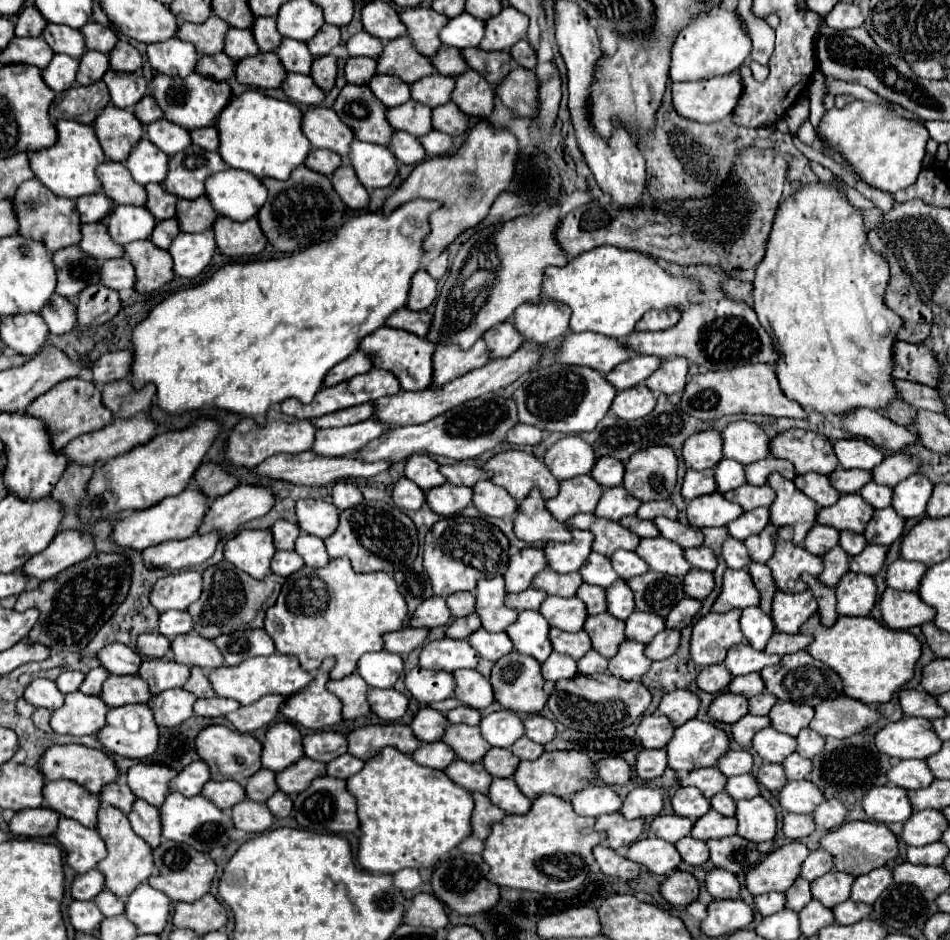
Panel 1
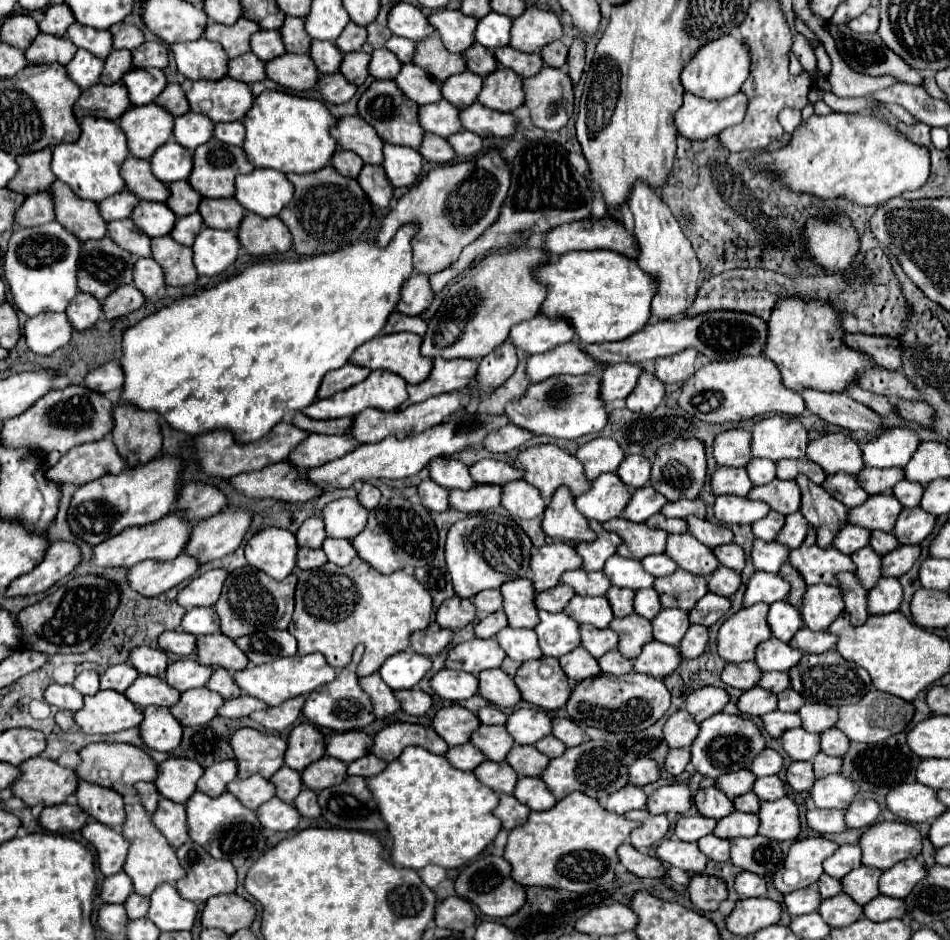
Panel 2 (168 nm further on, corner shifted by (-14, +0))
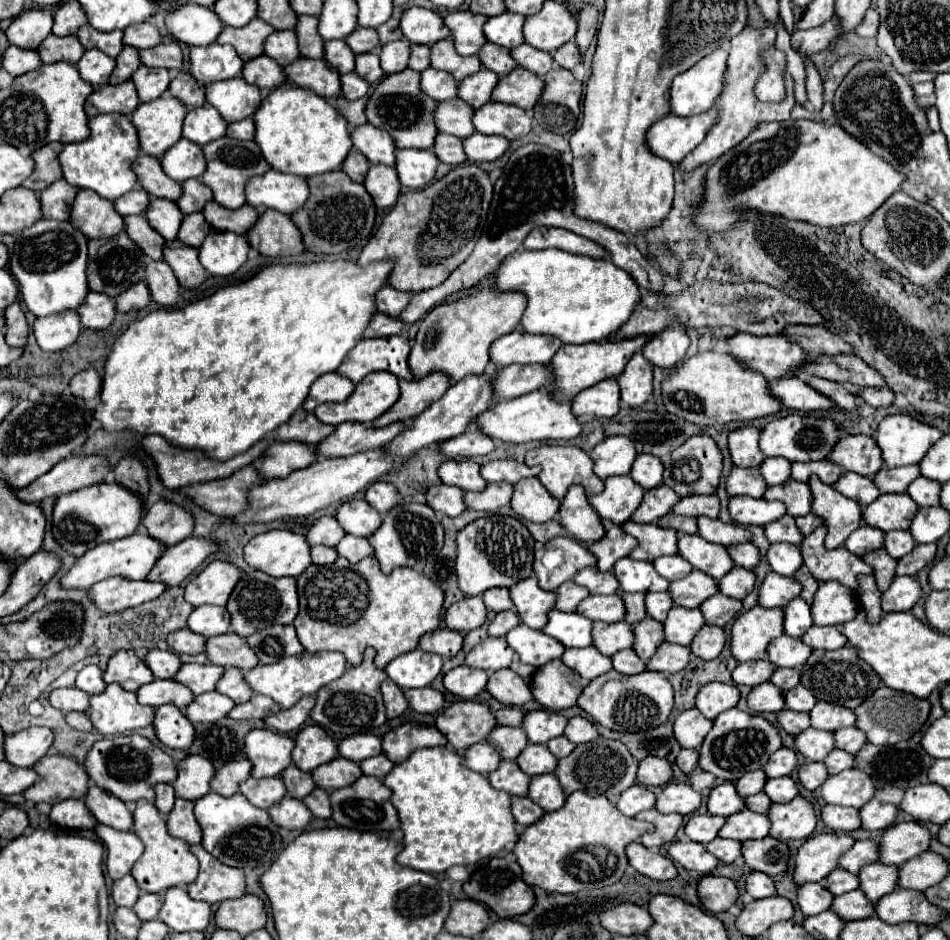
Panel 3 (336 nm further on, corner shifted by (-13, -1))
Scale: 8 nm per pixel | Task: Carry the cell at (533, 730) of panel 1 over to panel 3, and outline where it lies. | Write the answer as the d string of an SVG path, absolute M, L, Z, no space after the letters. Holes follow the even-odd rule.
M572 717L566 725L566 731L564 735L572 741L572 743L588 743L592 739L598 737L598 731L596 731L596 725L584 717Z

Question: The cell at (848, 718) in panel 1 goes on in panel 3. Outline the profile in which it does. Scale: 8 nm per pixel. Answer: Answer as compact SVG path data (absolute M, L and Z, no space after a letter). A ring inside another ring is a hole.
M878 687L878 691L874 691L874 695L870 699L866 699L866 703L862 703L854 709L854 713L856 713L854 727L858 727L870 743L894 745L898 741L910 739L914 733L918 733L922 729L928 713L930 713L930 703L926 699L918 699L910 693L900 693L900 691L894 691L888 687Z

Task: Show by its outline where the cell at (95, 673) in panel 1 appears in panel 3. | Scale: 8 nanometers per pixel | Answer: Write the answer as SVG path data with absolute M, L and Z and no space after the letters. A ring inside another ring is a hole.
M118 651L108 661L104 681L118 683L126 691L138 691L138 687L154 681L154 675L132 651Z

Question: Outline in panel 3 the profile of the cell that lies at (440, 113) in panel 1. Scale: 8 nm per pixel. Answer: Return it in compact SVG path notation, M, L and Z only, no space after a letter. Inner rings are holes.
M490 101L482 109L474 111L472 123L474 123L474 129L480 131L480 133L486 133L486 135L504 133L502 137L506 137L506 139L512 141L512 139L518 139L518 137L524 137L524 135L530 133L530 129L532 129L532 115L528 111L516 107L516 105L506 105L506 103L494 103L494 101Z

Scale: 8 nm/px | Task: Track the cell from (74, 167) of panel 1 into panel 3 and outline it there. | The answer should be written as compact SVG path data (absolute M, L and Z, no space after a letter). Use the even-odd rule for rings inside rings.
M96 115L96 117L90 119L88 127L90 127L90 137L88 139L84 139L80 143L64 145L64 149L58 153L62 175L70 185L80 187L80 189L92 189L100 197L114 201L114 199L122 197L124 193L128 193L128 191L132 191L136 187L136 175L134 175L134 171L130 171L132 161L138 157L138 133L136 133L136 127L132 125L130 117L126 117L126 115Z

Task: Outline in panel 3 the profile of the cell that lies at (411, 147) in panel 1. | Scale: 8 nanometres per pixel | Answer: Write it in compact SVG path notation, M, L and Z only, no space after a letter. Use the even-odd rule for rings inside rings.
M438 133L432 151L436 153L436 157L442 163L448 165L460 165L466 161L464 149L462 149L462 139L454 137L454 135L446 135L446 133Z

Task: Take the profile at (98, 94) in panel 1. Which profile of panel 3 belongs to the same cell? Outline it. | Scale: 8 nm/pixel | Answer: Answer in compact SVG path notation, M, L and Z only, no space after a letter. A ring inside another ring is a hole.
M124 81L120 85L104 85L100 89L94 89L94 93L88 97L88 103L94 105L100 113L132 115L140 101L134 83Z

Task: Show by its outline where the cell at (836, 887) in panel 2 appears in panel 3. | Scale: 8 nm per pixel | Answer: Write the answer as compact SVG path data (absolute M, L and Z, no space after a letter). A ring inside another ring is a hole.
M834 869L826 877L826 887L828 887L828 891L832 891L832 895L842 895L842 893L858 889L858 877L848 873L848 871L844 871L844 869Z

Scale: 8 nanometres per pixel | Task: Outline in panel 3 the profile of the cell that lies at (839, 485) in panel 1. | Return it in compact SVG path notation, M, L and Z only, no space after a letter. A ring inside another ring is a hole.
M916 465L910 467L896 467L896 469L888 469L882 467L874 477L874 485L880 489L880 493L904 493L908 489L908 485L920 477L920 471Z

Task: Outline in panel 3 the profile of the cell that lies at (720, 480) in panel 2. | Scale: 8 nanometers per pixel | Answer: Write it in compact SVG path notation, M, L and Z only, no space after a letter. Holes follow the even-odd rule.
M734 467L726 479L726 493L732 495L748 495L748 497L762 497L764 489L768 485L764 483L758 469L744 469Z

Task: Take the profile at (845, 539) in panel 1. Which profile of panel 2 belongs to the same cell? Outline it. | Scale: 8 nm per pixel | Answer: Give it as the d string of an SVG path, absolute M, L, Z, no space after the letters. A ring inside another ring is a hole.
M875 530L873 534L871 534L871 548L875 548L875 552L877 554L881 554L881 556L885 556L885 554L889 554L889 552L893 552L895 548L899 548L899 540L895 538L895 534L891 534L891 532L881 532L881 530Z

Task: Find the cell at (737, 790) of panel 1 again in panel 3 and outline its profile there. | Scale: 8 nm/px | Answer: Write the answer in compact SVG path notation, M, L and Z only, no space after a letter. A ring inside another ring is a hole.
M778 777L778 779L768 779L764 785L764 793L774 801L774 803L788 803L798 795L796 783L792 777Z

